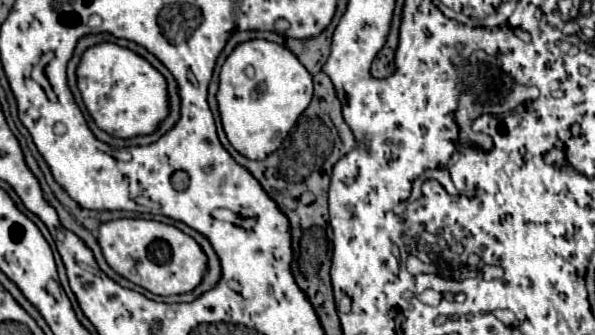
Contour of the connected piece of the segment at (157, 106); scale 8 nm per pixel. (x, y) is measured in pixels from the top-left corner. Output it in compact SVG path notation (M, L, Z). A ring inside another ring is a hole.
M99 42L83 52L77 66L77 88L95 124L121 140L153 134L171 110L165 76L133 50L113 42Z

